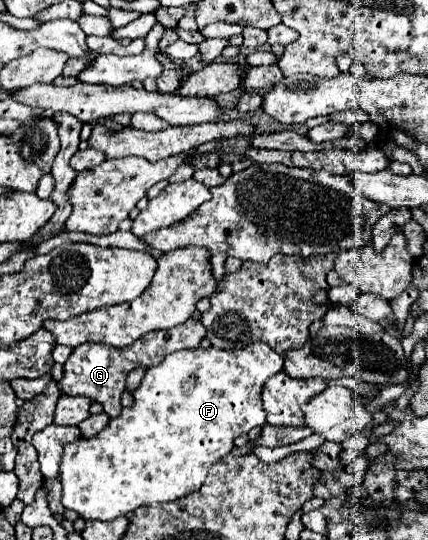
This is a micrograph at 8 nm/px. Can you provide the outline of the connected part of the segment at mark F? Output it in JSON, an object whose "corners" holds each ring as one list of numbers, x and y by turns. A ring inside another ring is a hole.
{"corners":[[253,342,241,350,217,350,217,348,183,348,175,354,165,356,165,360,157,366,151,366,145,370,145,376,141,380,141,384,133,390,133,406,123,408,121,416,111,418,109,424,95,436,91,438,79,438,77,442,65,444,63,448,63,456,61,456,61,466,59,466,59,482,63,486,63,496,61,496,61,504,67,510,73,510,79,514,79,518,83,520,113,520,117,516,127,516,129,512,137,510,139,506,151,506,151,504,163,504,163,502,171,502,177,500,181,496,187,496,191,492,197,492,207,476,207,470,211,468,211,464,215,464,217,460,221,460,223,456,227,456,233,448,233,440,241,434,247,434,251,428,255,426,263,426,265,424,265,410,263,410,263,402,261,402,261,390,267,378,271,378,273,374,283,370,283,358,271,350,265,342]]}

